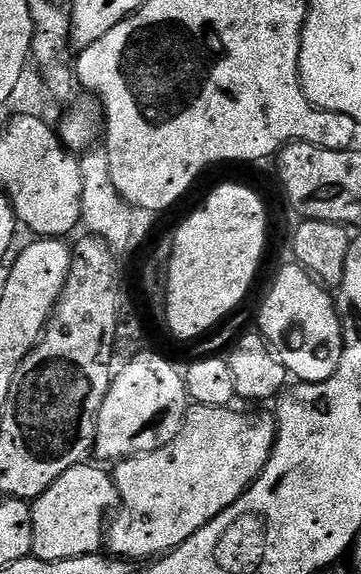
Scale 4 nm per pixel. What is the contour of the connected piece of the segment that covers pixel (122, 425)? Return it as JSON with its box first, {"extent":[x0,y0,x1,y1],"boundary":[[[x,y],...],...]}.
{"extent":[94,350,188,462],"boundary":[[[153,350],[141,352],[131,360],[121,365],[123,368],[113,373],[110,389],[100,406],[98,425],[96,426],[96,438],[94,439],[94,452],[97,459],[117,462],[127,460],[140,454],[148,454],[168,446],[180,434],[180,426],[186,417],[188,397],[186,395],[186,382],[180,368],[177,368],[170,360],[157,356]]]}

